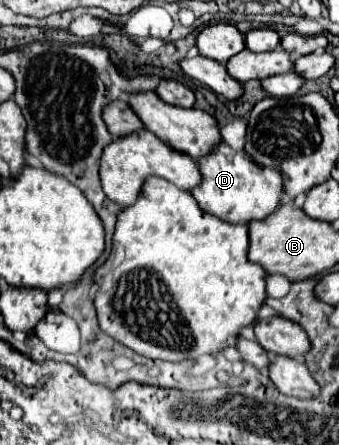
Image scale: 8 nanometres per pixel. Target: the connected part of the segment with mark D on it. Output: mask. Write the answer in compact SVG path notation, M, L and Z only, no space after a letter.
M221 141L211 155L205 155L197 163L203 181L191 191L191 195L205 213L211 213L227 223L247 225L251 221L267 219L281 205L281 197L285 193L281 173L253 163L245 151L233 151Z

